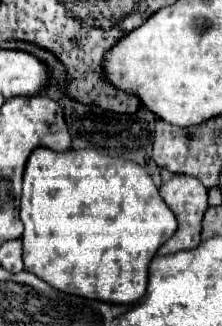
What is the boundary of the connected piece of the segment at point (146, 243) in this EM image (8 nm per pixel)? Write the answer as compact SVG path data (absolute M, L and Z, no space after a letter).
M36 148L24 172L20 220L24 224L22 258L26 270L60 292L110 304L132 304L144 296L148 264L156 250L176 232L176 218L162 202L158 188L144 168L132 160L110 158L92 148L68 152Z

